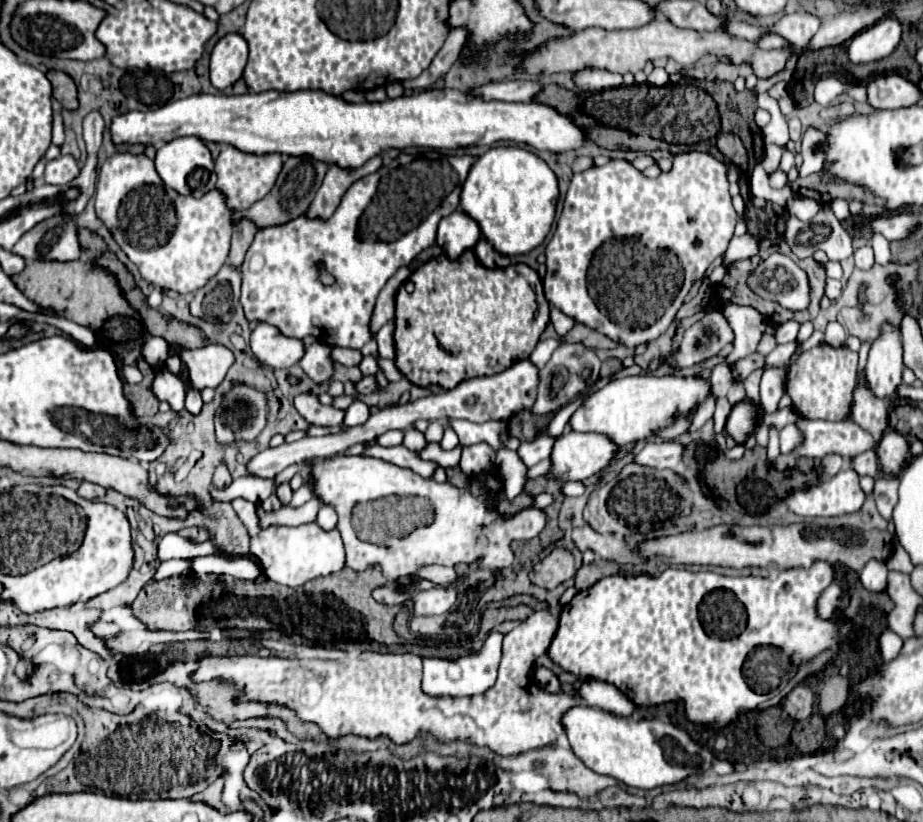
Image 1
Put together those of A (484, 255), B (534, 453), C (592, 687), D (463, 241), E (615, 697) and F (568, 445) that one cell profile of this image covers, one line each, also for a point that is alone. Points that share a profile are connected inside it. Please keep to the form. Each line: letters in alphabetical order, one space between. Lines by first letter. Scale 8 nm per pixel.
A
B
C E
D
F

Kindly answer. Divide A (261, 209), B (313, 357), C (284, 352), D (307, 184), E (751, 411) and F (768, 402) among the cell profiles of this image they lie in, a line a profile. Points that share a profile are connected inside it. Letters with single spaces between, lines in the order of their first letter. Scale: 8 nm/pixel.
A D
B
C
E
F

